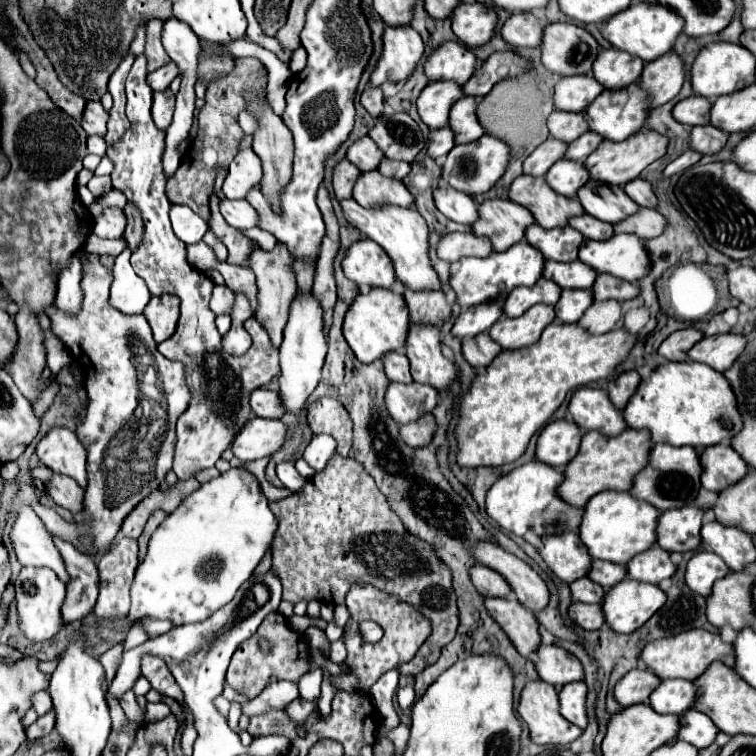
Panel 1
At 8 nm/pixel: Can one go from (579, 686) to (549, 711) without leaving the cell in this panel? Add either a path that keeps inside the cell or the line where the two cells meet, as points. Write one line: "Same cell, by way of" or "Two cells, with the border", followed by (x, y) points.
Two cells, with the border (558, 694), (561, 715), (565, 717), (565, 719), (567, 719), (569, 723), (572, 723), (573, 725), (576, 725), (577, 727), (580, 727), (583, 730)

